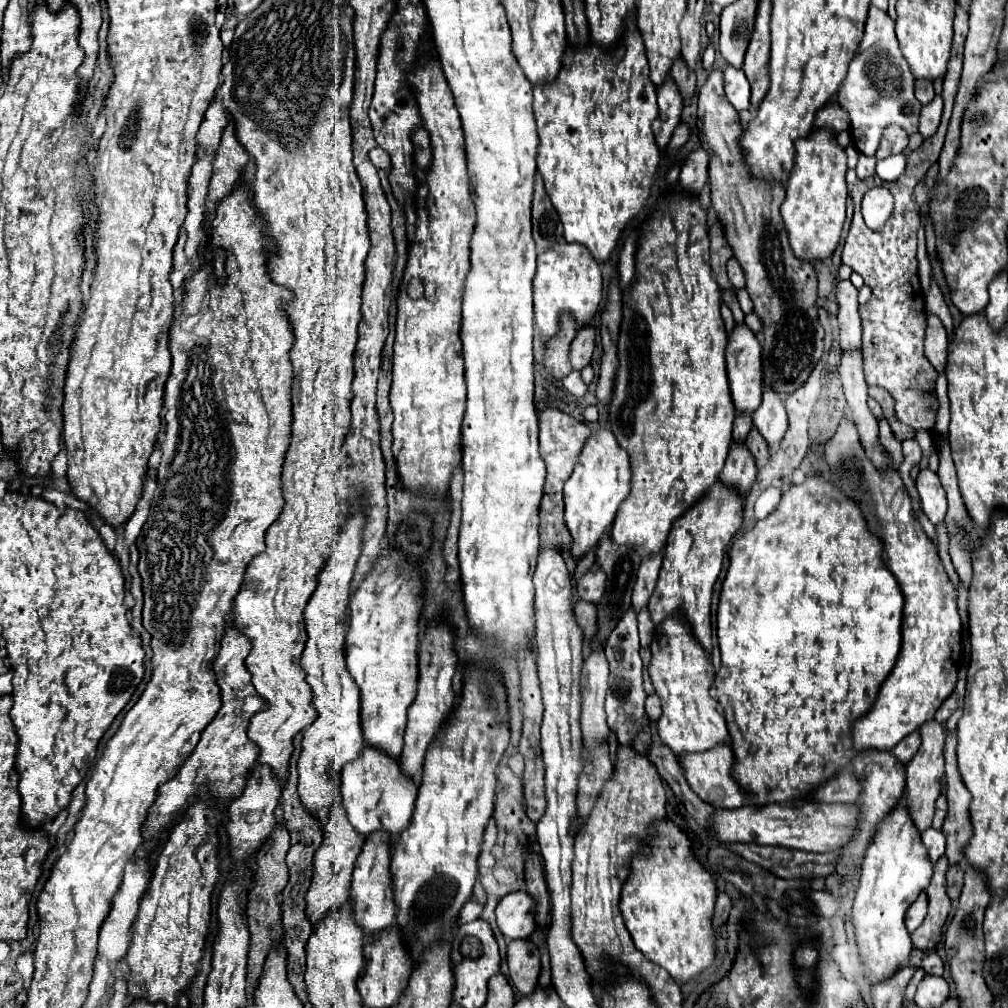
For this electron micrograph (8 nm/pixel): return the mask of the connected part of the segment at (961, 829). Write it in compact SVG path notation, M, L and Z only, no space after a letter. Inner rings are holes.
M947 731L943 755L945 755L945 789L947 789L945 795L947 795L949 809L943 823L943 835L947 837L945 855L951 865L963 859L963 847L971 837L971 821L969 821L971 795L957 771L955 743L957 743L957 731Z

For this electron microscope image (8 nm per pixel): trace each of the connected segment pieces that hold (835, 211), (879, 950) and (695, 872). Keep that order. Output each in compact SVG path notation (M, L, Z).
M813 129L813 133L795 143L795 167L787 181L787 197L781 205L781 217L789 233L789 245L795 257L805 261L827 259L841 239L845 223L845 201L847 201L847 157L837 145L837 139L827 129Z
M899 803L889 817L881 821L873 843L865 853L861 881L851 909L851 925L859 949L861 973L871 985L891 979L903 967L903 963L907 963L913 945L905 927L905 913L917 895L929 885L931 875L933 869L921 843L921 835L913 827L905 805Z
M657 821L655 825L655 839L653 849L649 855L641 855L633 859L631 863L631 875L623 883L621 893L621 913L625 919L625 925L633 937L635 947L655 965L663 967L679 985L689 981L691 977L703 973L709 969L715 961L715 929L713 929L713 907L715 907L715 881L709 873L703 871L703 867L695 861L691 853L689 839L685 833L675 827L671 821Z

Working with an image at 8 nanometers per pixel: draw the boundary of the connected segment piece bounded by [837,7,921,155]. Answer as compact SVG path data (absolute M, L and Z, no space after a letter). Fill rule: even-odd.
M869 7L865 37L859 45L855 59L849 65L847 79L843 81L841 91L837 93L837 103L849 115L849 121L851 121L849 135L859 153L875 155L881 143L883 131L889 125L903 127L907 135L913 135L919 131L921 103L913 97L913 83L915 79L909 71L909 65L905 63L905 57L899 51L893 19L887 15L887 11Z

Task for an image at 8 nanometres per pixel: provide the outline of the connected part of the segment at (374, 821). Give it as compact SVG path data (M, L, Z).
M365 747L359 759L343 767L341 779L343 779L341 783L343 807L349 823L359 835L367 837L377 831L387 831L391 841L395 841L409 827L417 799L417 787L411 783L409 777L401 773L397 761L393 761L391 757L377 749Z

